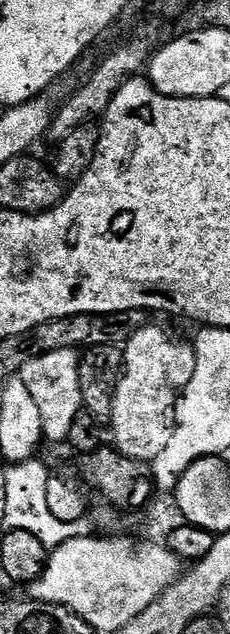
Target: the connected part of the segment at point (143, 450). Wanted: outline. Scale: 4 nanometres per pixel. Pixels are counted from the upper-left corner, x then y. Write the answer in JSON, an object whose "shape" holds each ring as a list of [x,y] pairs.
{"shape":[[[146,325],[123,348],[124,365],[120,377],[120,384],[114,397],[114,409],[112,410],[111,442],[116,450],[130,459],[137,459],[146,464],[170,445],[170,437],[176,432],[176,403],[186,385],[190,385],[190,377],[194,377],[194,365],[196,364],[196,348],[191,342],[183,343],[172,335],[167,335],[160,327]]]}

